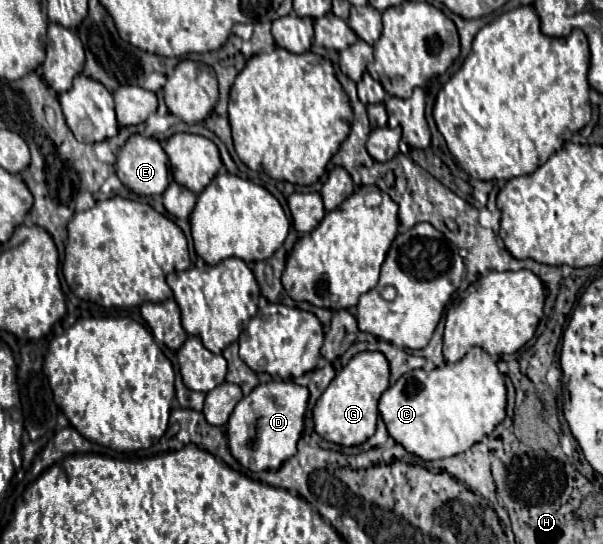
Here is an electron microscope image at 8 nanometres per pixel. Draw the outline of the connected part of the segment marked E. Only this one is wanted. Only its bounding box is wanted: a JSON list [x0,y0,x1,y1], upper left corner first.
[117,136,171,196]

